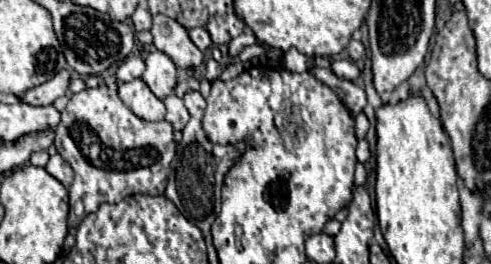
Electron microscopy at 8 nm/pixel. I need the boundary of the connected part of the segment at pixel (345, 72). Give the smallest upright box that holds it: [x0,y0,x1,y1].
[331,59,361,81]

